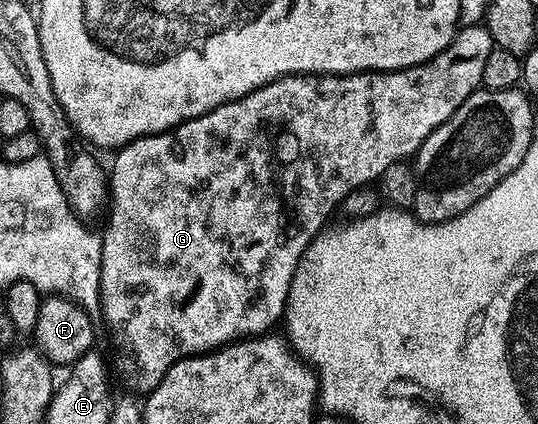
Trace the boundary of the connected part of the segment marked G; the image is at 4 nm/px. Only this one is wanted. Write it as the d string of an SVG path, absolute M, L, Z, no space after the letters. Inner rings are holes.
M485 24L468 25L459 28L458 34L452 39L452 43L448 43L448 47L444 47L444 51L440 51L432 59L428 59L419 65L413 65L407 69L394 69L390 73L344 73L341 75L295 75L293 77L279 77L276 81L269 81L267 85L261 85L259 89L252 90L248 95L244 95L235 101L224 103L220 107L216 107L211 113L205 113L202 117L197 117L191 121L183 121L180 125L175 125L173 129L168 129L164 133L153 133L147 137L138 137L135 141L129 141L127 145L123 145L121 149L113 154L114 166L108 169L108 209L110 205L110 218L106 221L106 230L101 230L102 239L102 270L100 271L100 291L102 292L102 315L105 324L110 324L120 336L126 337L126 341L130 344L130 349L134 352L134 361L138 364L138 369L142 373L138 373L134 377L136 384L142 388L142 391L154 389L160 383L160 379L171 367L181 361L184 357L197 357L200 353L211 352L221 346L229 345L239 339L249 339L265 334L274 324L283 320L286 312L286 300L288 299L288 291L290 290L290 280L294 277L294 272L298 266L298 260L304 255L304 251L309 247L315 237L323 232L326 220L330 216L335 215L339 205L350 192L355 192L363 187L370 187L384 175L384 171L388 167L398 162L405 162L407 159L413 158L418 152L418 148L425 143L428 135L432 135L432 131L436 131L436 127L440 127L446 122L453 113L460 107L460 103L464 103L464 99L468 99L468 95L472 95L482 85L482 76L484 75L484 62L487 61L490 52L495 49L492 35L487 31ZM138 237L146 244L146 249L138 249Z

